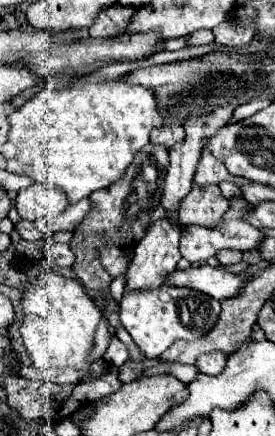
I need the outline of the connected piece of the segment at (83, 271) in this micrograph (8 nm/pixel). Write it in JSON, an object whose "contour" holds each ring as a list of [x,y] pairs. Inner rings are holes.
{"contour":[[[150,143],[142,151],[136,153],[134,161],[126,169],[124,177],[120,177],[114,185],[110,185],[106,189],[100,189],[100,191],[94,191],[90,195],[90,199],[94,201],[94,211],[76,229],[70,245],[72,245],[72,251],[76,253],[76,263],[74,263],[72,269],[76,271],[78,279],[92,293],[102,293],[104,295],[110,281],[112,281],[112,277],[104,271],[100,261],[94,259],[94,249],[104,245],[106,241],[118,243],[124,249],[130,249],[130,247],[134,247],[134,243],[138,243],[138,239],[144,235],[146,227],[150,225],[150,213],[160,205],[166,167],[168,167],[168,149]],[[144,167],[154,167],[156,169],[156,173],[158,173],[156,181],[144,181],[144,175],[142,175]]]}

